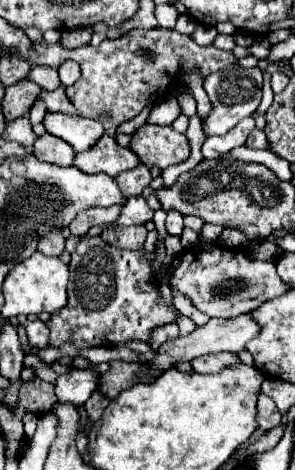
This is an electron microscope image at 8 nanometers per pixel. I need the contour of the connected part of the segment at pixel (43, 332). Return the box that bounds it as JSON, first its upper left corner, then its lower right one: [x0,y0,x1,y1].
[23,319,49,347]

